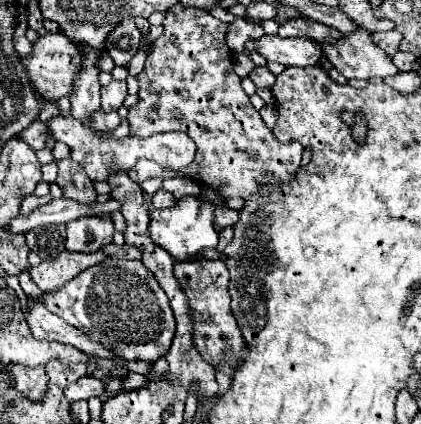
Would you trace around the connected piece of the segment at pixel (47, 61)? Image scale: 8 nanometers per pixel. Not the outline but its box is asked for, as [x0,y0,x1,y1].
[22,33,84,101]

